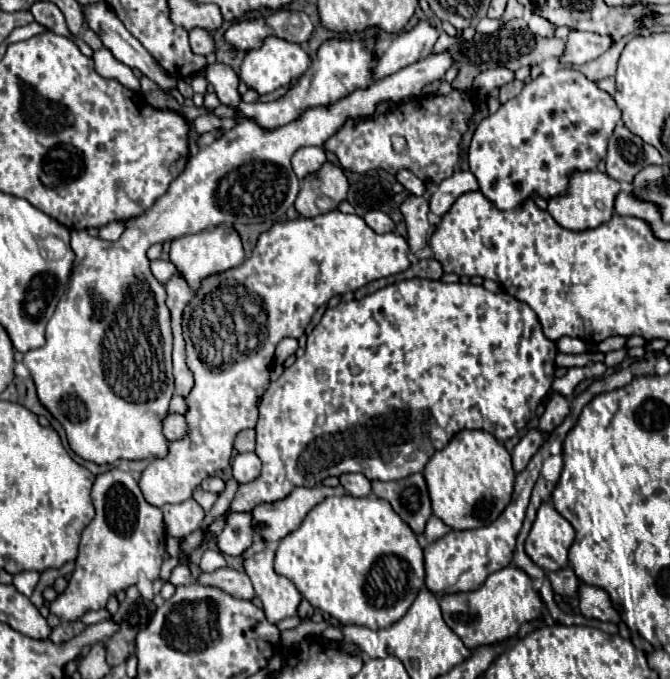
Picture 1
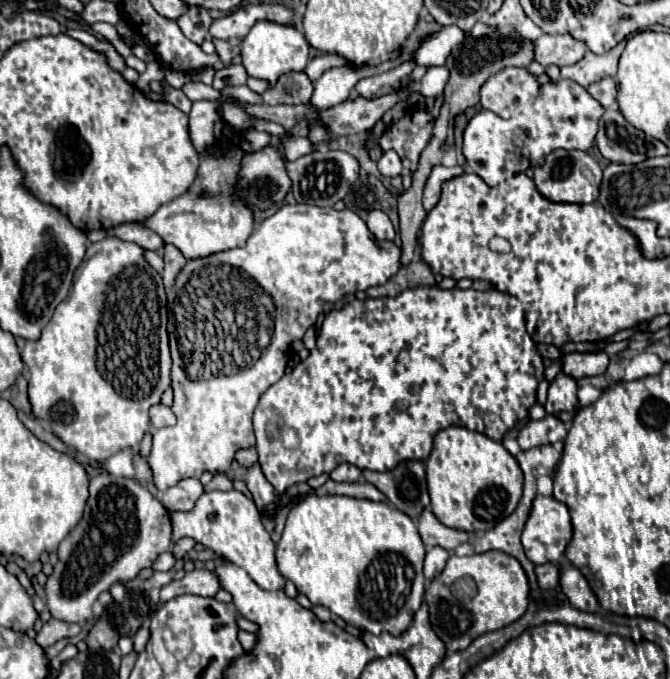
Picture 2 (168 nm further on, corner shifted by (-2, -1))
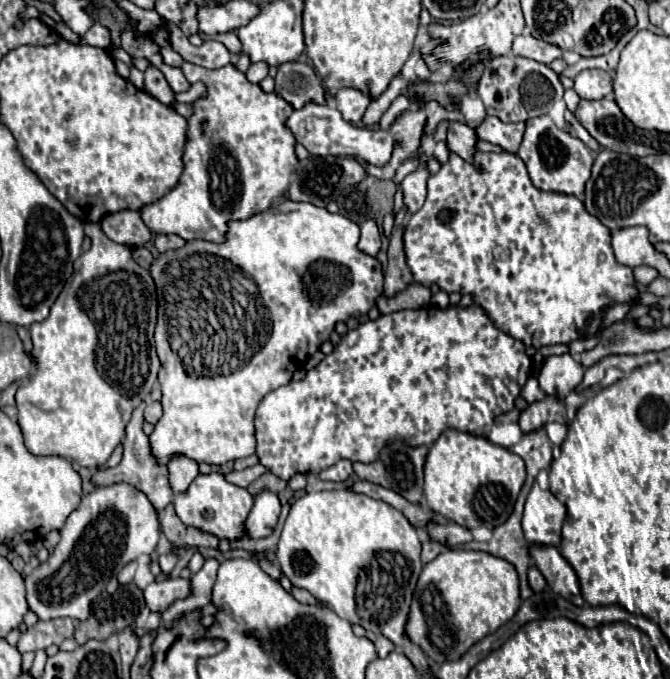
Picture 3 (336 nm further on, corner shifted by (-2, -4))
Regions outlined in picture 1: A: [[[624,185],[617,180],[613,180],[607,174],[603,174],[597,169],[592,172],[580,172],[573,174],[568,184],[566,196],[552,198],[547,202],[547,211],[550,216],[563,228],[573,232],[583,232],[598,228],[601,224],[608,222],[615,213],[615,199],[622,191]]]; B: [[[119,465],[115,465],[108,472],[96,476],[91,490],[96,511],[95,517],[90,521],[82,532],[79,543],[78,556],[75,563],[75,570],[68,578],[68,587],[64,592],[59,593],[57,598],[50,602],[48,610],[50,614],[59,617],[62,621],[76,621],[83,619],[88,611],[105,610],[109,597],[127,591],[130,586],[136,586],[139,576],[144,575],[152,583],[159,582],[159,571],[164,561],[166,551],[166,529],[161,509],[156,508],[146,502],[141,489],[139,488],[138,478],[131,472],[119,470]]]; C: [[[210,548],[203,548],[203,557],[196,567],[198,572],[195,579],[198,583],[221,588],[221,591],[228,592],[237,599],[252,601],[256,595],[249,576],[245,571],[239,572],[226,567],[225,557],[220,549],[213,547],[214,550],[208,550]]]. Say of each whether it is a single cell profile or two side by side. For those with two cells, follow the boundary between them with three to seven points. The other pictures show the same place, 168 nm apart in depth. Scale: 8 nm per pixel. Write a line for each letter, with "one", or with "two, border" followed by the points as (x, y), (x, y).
A: one
B: one
C: two, border (225, 567), (219, 567), (210, 572), (198, 572)

